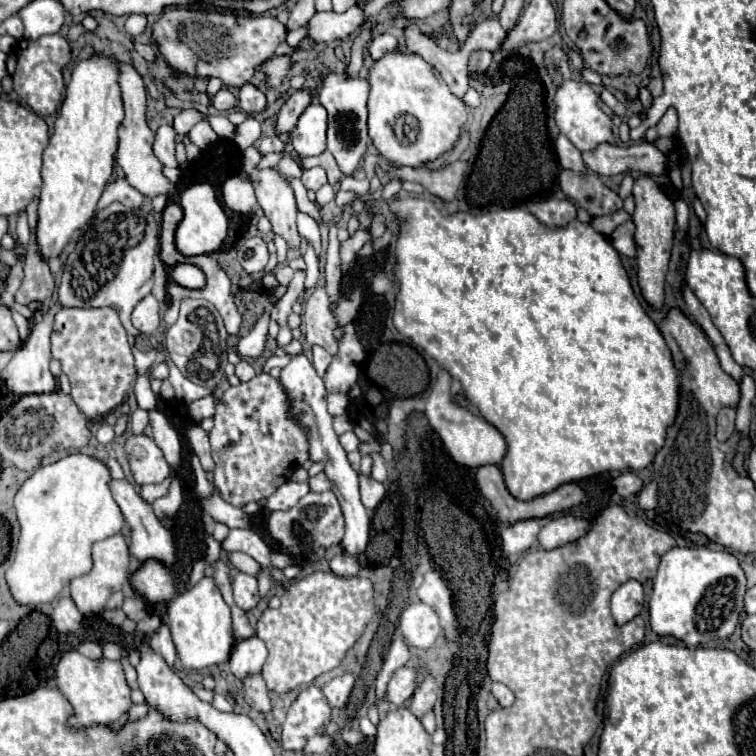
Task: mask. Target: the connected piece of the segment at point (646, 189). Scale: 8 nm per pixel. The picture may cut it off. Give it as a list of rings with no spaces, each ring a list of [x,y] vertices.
[[[642,175],[634,183],[634,201],[636,201],[636,211],[634,211],[634,223],[636,223],[636,263],[638,263],[638,285],[642,289],[642,295],[648,303],[662,307],[664,301],[664,277],[668,271],[670,263],[670,253],[674,245],[674,205],[672,201],[664,195],[664,191],[656,185],[654,179]]]

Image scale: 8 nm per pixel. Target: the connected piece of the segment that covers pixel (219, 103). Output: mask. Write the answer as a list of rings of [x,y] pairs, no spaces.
[[[222,87],[216,95],[214,95],[214,109],[216,111],[230,111],[236,107],[236,95],[228,89],[228,87]]]

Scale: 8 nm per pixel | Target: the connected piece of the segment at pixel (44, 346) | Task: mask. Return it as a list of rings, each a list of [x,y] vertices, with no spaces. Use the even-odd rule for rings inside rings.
[[[52,303],[52,305],[44,311],[42,321],[34,323],[34,327],[32,327],[32,331],[30,331],[30,337],[22,343],[20,351],[16,351],[14,357],[12,357],[12,361],[6,365],[2,379],[6,381],[6,385],[8,385],[16,395],[30,395],[30,393],[50,393],[50,391],[56,391],[58,383],[56,383],[54,375],[50,373],[48,363],[50,363],[52,317],[54,317],[60,309],[62,309],[60,303]]]

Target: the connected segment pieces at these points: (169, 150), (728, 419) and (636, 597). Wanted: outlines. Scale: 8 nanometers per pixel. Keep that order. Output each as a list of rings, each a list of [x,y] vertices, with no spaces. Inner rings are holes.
[[[160,125],[154,137],[154,153],[166,167],[176,167],[176,157],[174,157],[174,139],[176,131],[170,125]]]
[[[724,407],[718,413],[718,427],[716,427],[716,439],[720,443],[724,443],[726,439],[730,439],[730,435],[734,433],[734,421],[736,421],[736,407]]]
[[[626,581],[612,593],[612,615],[618,625],[630,621],[642,611],[644,587],[640,581]]]

